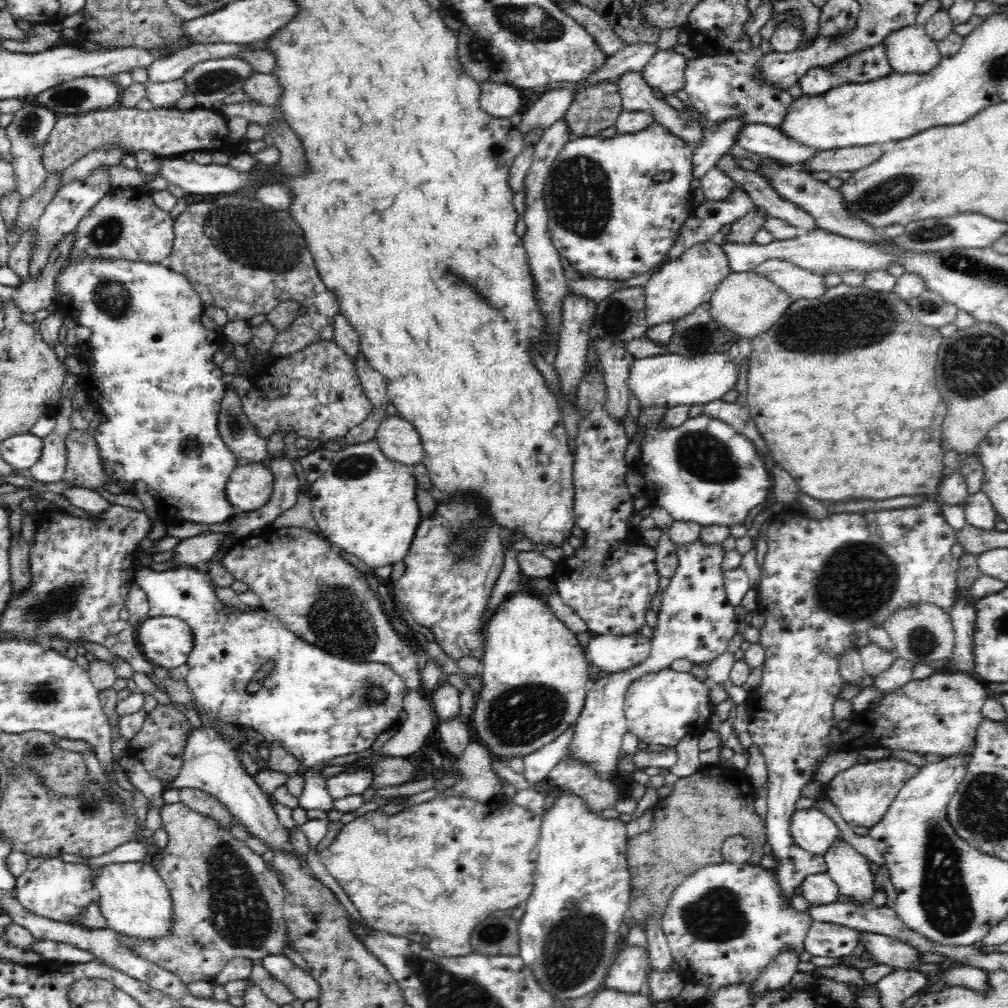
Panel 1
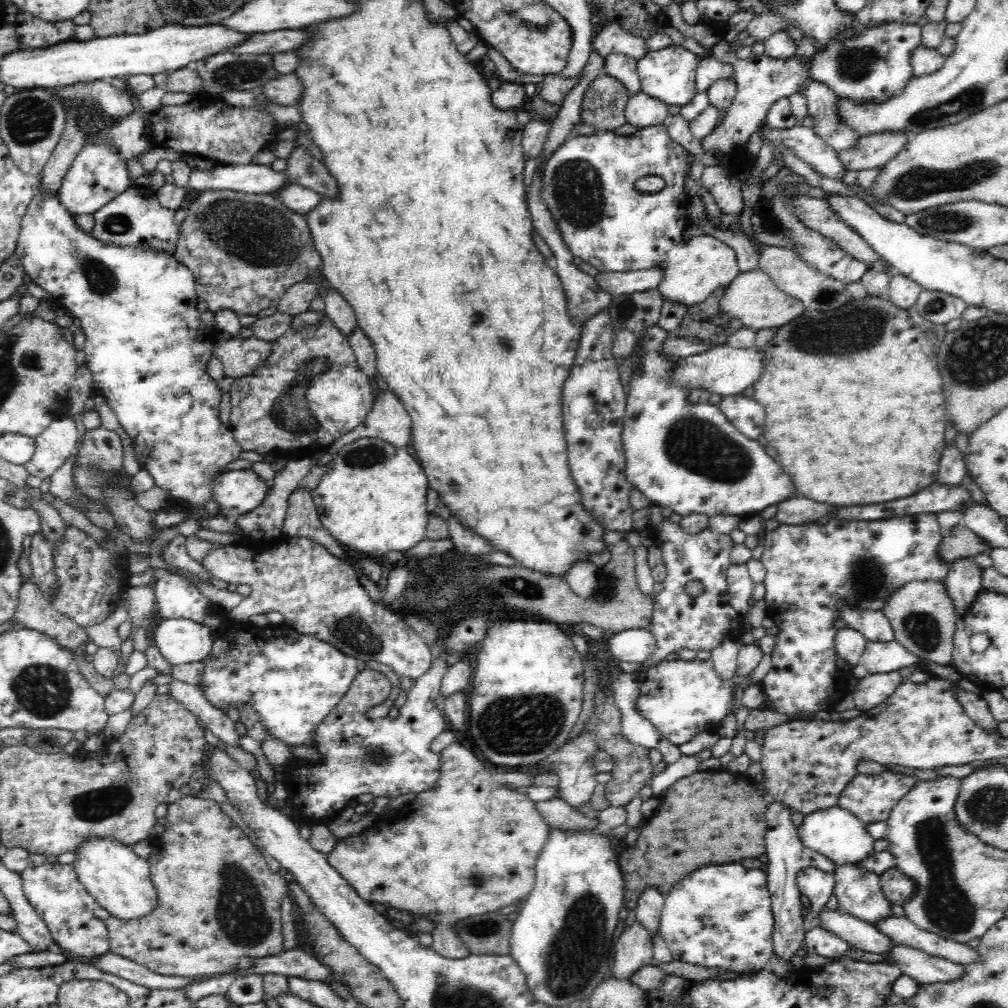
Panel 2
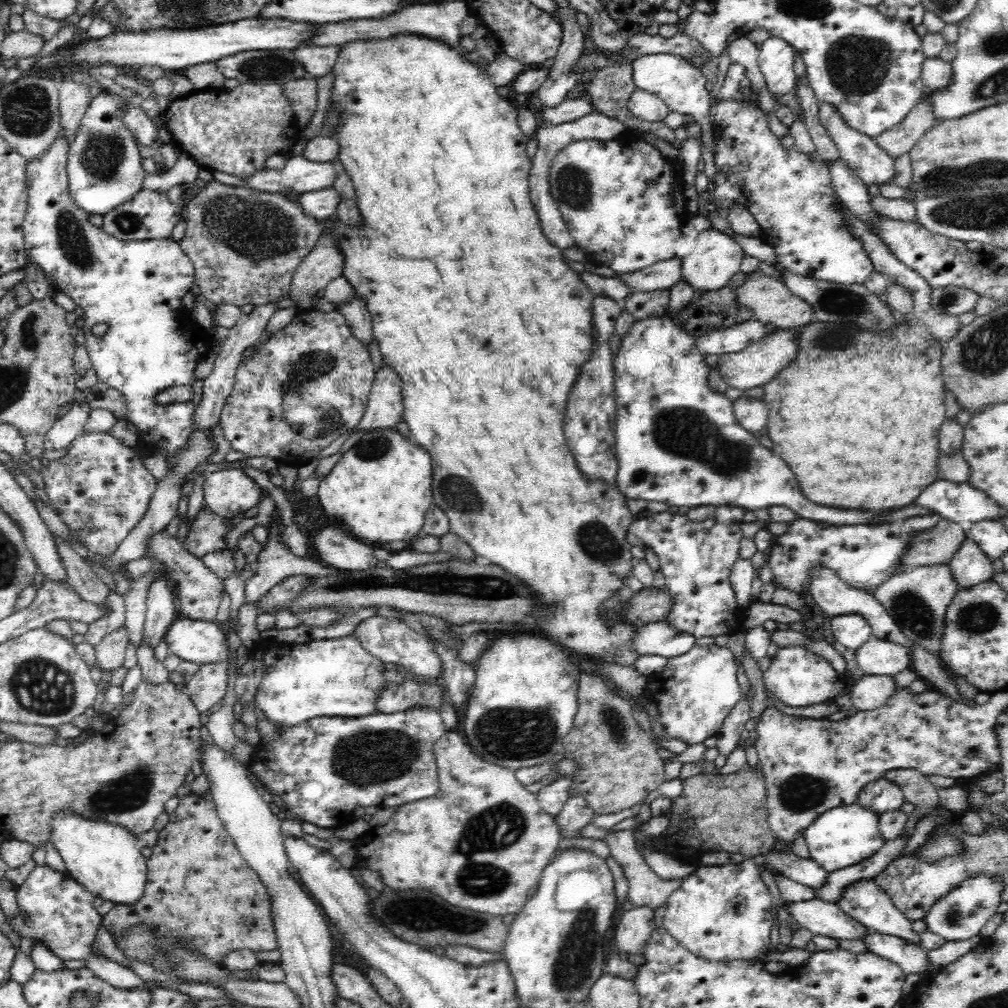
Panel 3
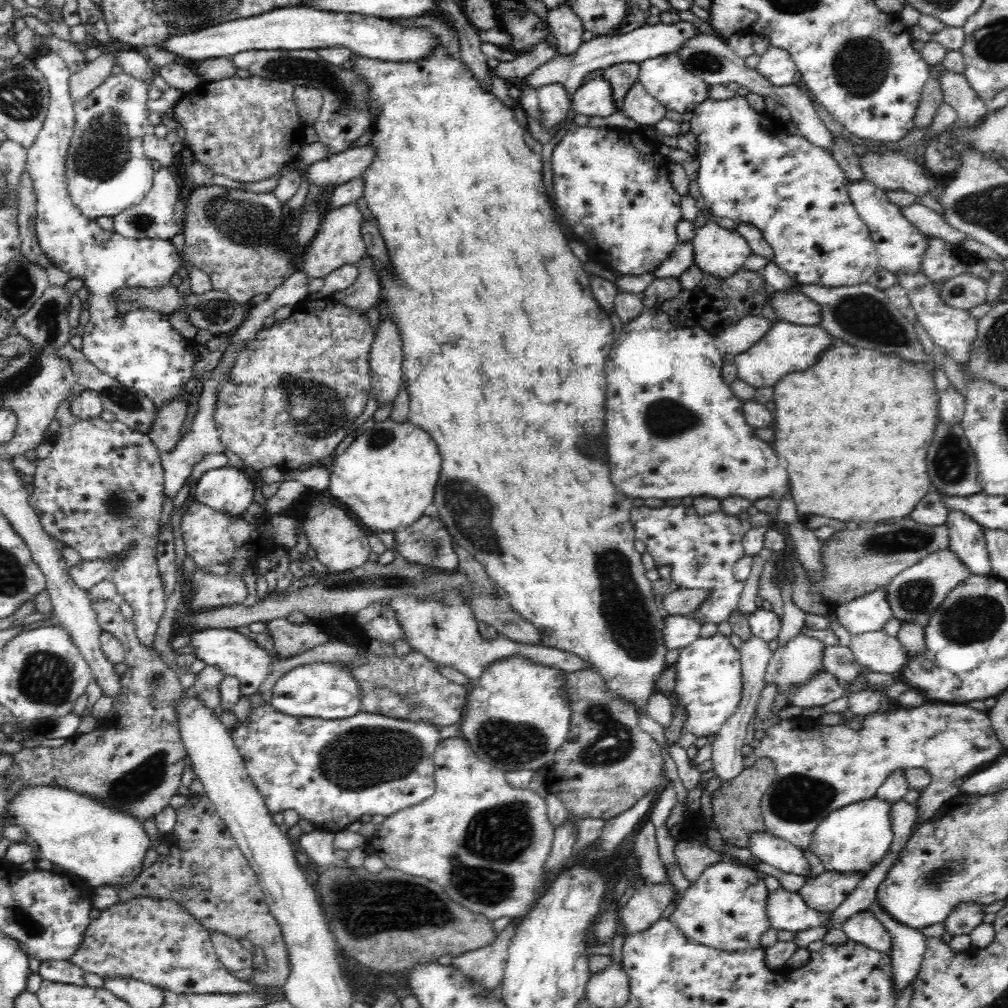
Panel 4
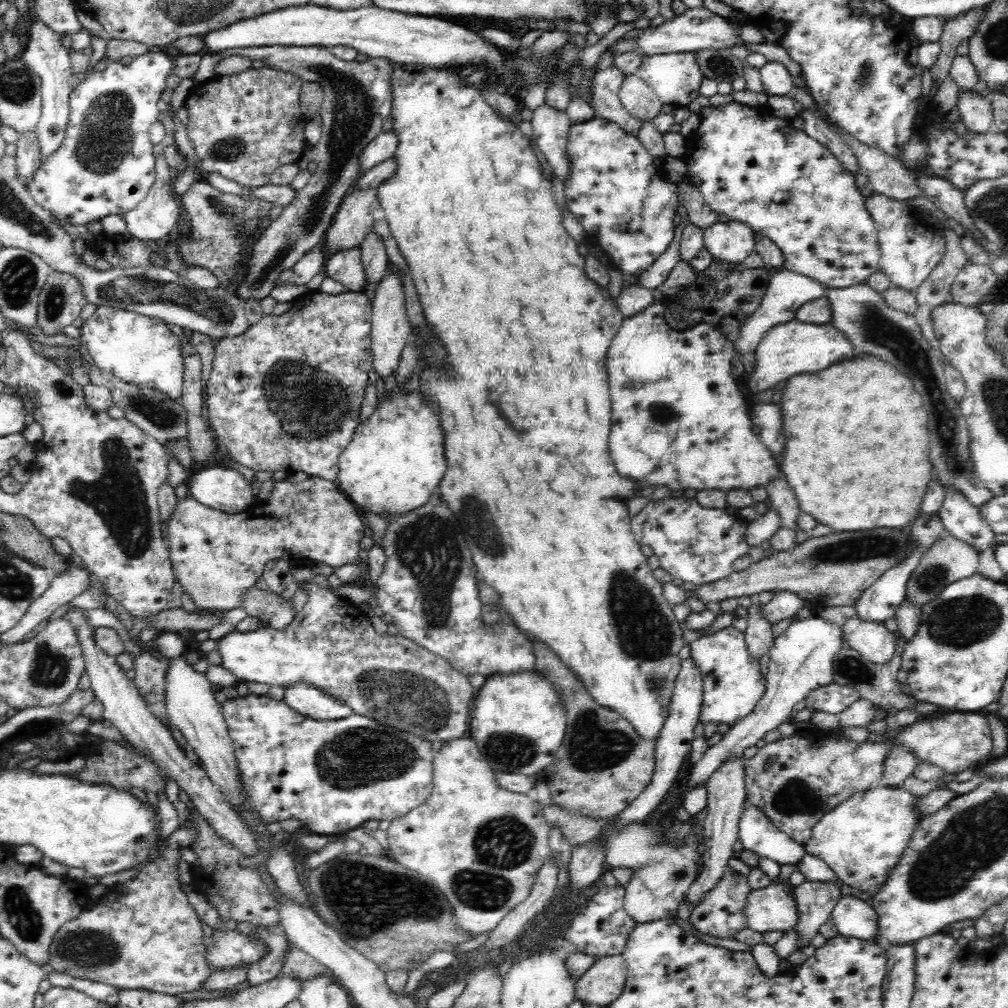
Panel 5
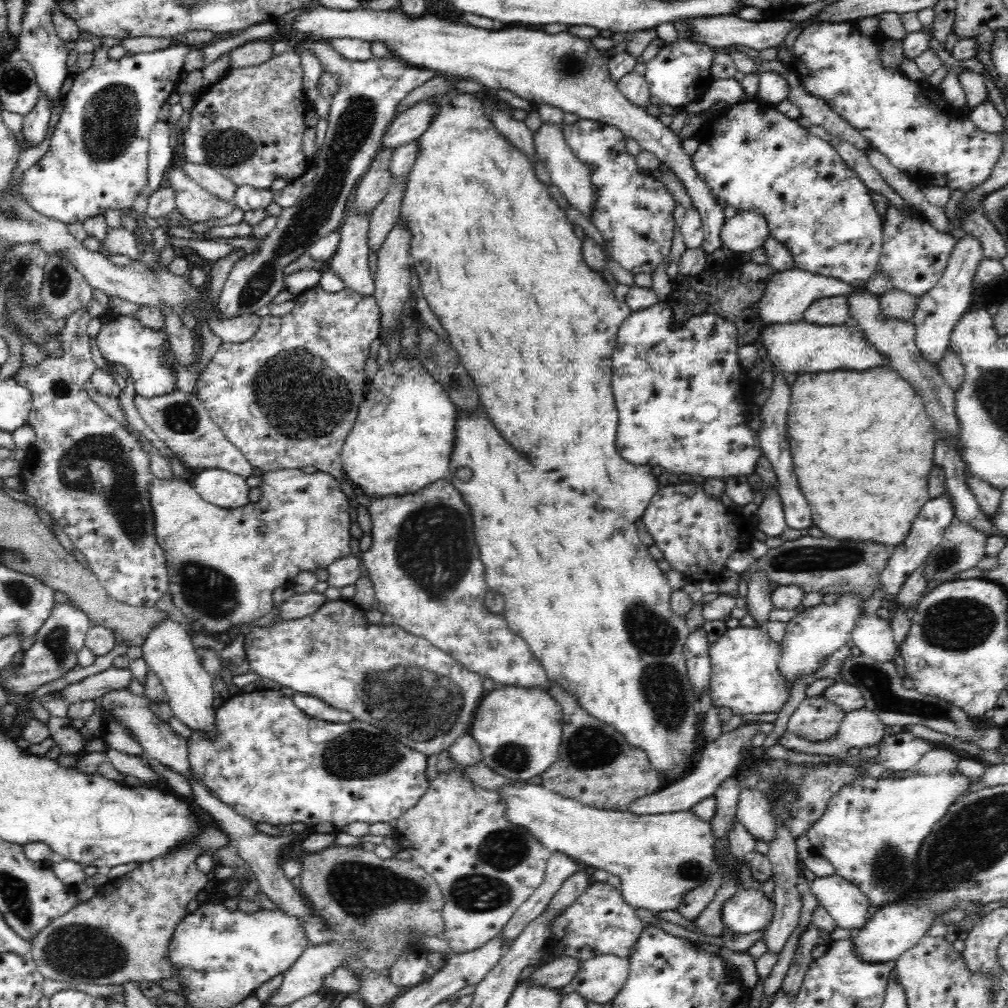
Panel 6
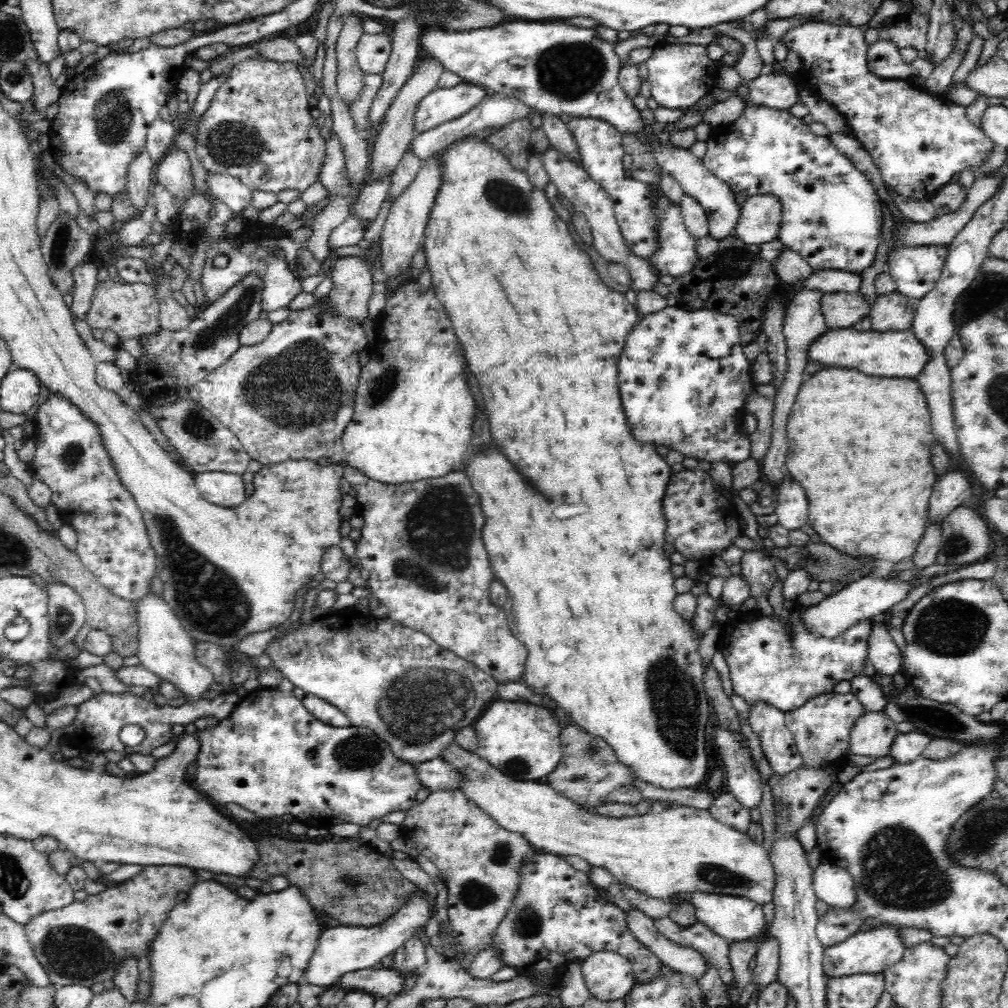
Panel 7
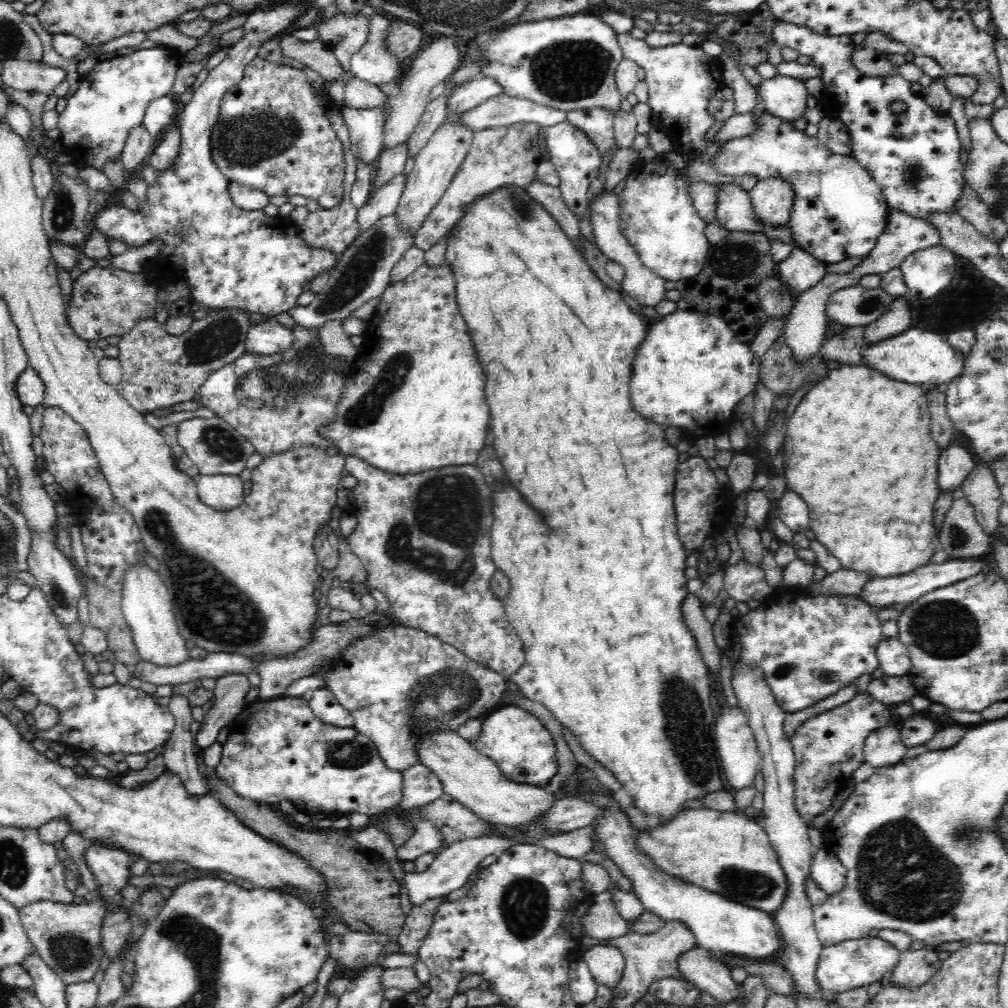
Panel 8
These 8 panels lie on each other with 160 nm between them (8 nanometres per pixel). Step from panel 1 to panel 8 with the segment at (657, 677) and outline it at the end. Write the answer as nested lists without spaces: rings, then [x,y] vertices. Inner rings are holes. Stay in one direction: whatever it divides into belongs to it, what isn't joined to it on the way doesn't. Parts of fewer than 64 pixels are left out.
[[[824,595],[818,598],[798,598],[794,602],[782,604],[760,604],[746,615],[736,616],[731,624],[733,636],[737,636],[741,644],[738,662],[760,669],[766,679],[775,701],[787,713],[793,713],[828,698],[836,691],[854,682],[862,674],[870,675],[878,668],[876,646],[883,638],[882,623],[872,612],[871,607],[856,595]]]

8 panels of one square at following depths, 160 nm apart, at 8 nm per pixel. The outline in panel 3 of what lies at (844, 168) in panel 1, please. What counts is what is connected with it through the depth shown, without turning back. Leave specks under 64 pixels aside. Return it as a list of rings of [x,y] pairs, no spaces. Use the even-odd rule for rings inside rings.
[[[921,99],[898,124],[894,125],[892,129],[886,130],[873,140],[882,151],[895,160],[910,152],[922,136],[936,125],[932,105],[926,99]]]

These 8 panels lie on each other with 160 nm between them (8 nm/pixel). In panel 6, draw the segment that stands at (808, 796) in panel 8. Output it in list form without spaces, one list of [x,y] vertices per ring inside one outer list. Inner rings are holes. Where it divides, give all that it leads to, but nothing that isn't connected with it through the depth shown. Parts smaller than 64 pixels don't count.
[[[822,694],[806,697],[789,717],[786,728],[803,739],[822,742],[837,734],[844,714],[840,707],[828,703]]]

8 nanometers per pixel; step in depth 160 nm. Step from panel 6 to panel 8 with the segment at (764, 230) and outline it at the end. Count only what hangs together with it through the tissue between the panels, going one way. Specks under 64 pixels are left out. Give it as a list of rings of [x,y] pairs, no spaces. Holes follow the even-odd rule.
[[[776,177],[758,181],[748,195],[756,221],[762,229],[787,224],[794,195],[792,185],[786,179]]]

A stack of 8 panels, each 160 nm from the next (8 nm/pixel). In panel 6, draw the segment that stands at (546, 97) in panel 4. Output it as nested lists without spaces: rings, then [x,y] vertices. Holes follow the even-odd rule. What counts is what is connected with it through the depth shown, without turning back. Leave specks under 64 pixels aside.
[[[542,122],[538,131],[533,134],[533,144],[535,152],[544,162],[546,170],[550,173],[551,182],[560,188],[566,200],[572,206],[576,206],[586,217],[592,214],[594,210],[594,187],[590,183],[590,169],[582,164],[572,152],[572,149],[564,139],[564,124],[552,124],[551,122]]]

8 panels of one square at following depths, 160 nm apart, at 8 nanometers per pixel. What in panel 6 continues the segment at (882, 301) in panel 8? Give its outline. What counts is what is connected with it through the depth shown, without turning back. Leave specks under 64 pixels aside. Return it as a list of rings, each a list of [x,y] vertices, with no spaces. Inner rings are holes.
[[[844,296],[819,298],[804,311],[802,319],[820,326],[832,326],[848,321],[848,303]]]

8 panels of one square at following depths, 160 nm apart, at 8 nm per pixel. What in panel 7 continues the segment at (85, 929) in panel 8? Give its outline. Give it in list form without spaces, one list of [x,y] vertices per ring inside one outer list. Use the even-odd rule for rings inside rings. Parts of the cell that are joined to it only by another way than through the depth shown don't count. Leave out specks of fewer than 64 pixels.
[[[142,866],[132,878],[120,882],[120,886],[109,886],[95,895],[88,895],[84,901],[74,901],[61,909],[40,913],[23,927],[32,945],[38,963],[57,987],[80,985],[88,988],[97,983],[113,981],[118,968],[130,958],[142,958],[150,954],[152,942],[162,928],[169,912],[180,902],[179,892],[189,892],[199,882],[196,870],[189,866]]]

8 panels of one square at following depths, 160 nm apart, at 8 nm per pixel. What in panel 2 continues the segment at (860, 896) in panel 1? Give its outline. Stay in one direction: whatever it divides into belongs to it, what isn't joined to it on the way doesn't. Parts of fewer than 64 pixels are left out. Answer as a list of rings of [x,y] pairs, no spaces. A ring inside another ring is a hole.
[[[846,862],[846,864],[836,864],[832,872],[835,882],[833,895],[838,898],[839,909],[844,913],[850,913],[864,922],[876,922],[884,916],[890,916],[891,902],[886,900],[882,887],[880,886],[880,877],[873,871],[868,871],[860,862]]]

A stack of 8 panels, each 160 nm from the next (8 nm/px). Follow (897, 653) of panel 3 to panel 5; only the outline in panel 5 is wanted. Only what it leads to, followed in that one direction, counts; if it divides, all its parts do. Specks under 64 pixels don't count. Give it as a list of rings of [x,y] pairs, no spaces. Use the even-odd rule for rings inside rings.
[[[855,615],[841,630],[849,647],[874,664],[886,664],[896,652],[898,633],[888,631],[883,624],[861,622]]]

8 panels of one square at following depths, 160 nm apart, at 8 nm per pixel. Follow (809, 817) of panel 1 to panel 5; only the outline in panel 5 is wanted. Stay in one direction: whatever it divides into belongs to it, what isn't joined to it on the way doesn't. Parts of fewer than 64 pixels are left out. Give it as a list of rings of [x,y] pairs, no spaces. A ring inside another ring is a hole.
[[[883,784],[866,792],[857,792],[846,799],[846,802],[835,806],[814,825],[810,840],[804,846],[805,852],[826,862],[834,875],[848,886],[851,892],[872,895],[886,882],[919,823],[914,813],[915,799],[917,798],[902,787],[886,787]]]

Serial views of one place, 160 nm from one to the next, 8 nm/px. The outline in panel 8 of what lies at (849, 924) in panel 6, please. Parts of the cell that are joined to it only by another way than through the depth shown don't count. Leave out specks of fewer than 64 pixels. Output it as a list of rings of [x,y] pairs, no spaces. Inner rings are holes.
[[[820,848],[812,857],[810,878],[828,897],[841,891],[846,877],[847,870],[828,849]]]

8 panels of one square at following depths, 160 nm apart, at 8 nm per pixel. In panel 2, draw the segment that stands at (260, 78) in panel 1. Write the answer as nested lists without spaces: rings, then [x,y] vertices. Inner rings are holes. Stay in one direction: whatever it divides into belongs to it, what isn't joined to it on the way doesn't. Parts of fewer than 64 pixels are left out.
[[[294,73],[279,75],[259,87],[261,98],[282,106],[295,106],[302,96],[302,83]]]

